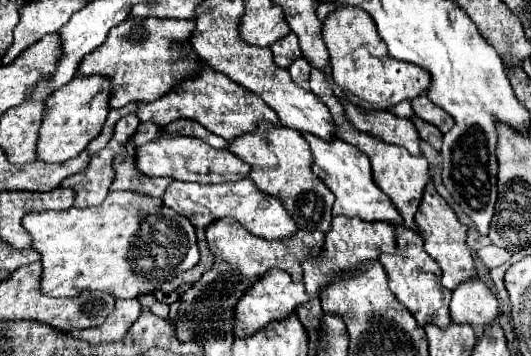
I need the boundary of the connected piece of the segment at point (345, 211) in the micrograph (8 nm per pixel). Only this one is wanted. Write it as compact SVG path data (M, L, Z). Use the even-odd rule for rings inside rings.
M302 134L306 138L306 142L310 144L312 150L312 172L330 188L330 192L334 194L336 202L334 202L334 216L342 214L342 216L358 216L362 220L374 222L374 220L386 220L394 226L402 224L402 218L398 216L398 210L394 208L394 204L390 204L390 198L378 190L378 186L374 184L372 176L370 176L370 160L364 156L362 150L332 138L330 142L314 136L314 134Z

